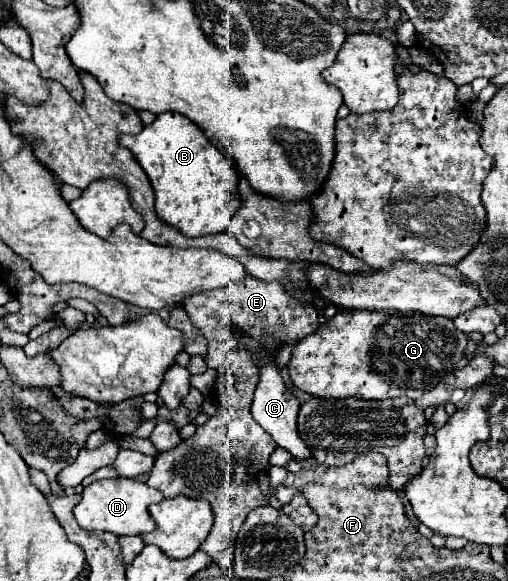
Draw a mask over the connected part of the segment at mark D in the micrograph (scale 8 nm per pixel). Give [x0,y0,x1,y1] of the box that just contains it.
[74,478,164,536]

